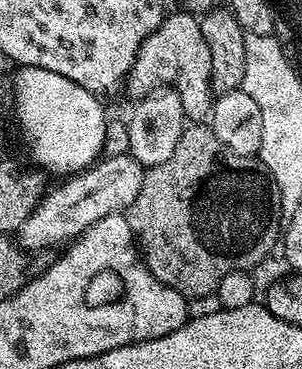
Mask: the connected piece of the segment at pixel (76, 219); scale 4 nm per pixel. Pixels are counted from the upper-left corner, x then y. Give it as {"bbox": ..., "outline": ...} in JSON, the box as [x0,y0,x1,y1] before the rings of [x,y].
{"bbox":[16,153,144,253],"outline":[[[128,153],[108,155],[77,175],[63,178],[59,187],[51,186],[47,190],[42,202],[28,213],[28,221],[24,221],[16,232],[16,242],[23,251],[42,253],[38,251],[54,247],[57,243],[69,244],[96,221],[125,212],[140,191],[144,168]]]}

